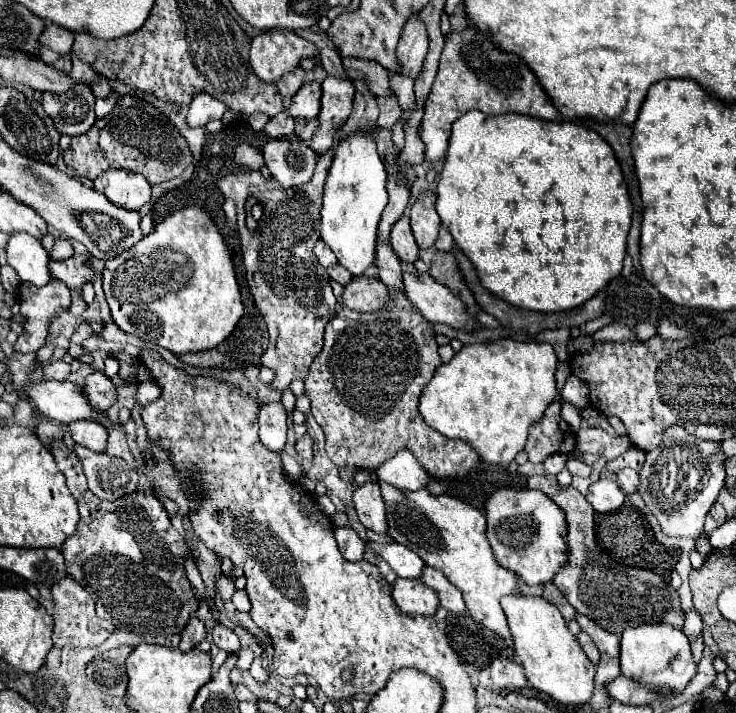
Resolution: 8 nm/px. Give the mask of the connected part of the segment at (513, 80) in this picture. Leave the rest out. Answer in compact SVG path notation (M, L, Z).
M465 27L459 33L447 35L445 49L439 59L439 71L427 97L421 129L421 139L427 147L427 161L437 163L445 157L451 135L451 123L471 109L479 109L489 115L521 113L545 121L553 121L559 117L559 111L547 99L537 77L519 57L511 53L501 53L491 41L487 41L485 35L477 33L475 27Z

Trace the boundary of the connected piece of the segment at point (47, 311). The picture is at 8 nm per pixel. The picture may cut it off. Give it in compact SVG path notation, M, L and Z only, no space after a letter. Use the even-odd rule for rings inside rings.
M25 281L19 285L19 313L25 317L23 333L19 333L19 339L15 341L17 353L31 353L45 345L45 339L49 335L49 323L51 319L69 309L71 305L71 291L63 285L63 281L49 281L45 287L25 285Z

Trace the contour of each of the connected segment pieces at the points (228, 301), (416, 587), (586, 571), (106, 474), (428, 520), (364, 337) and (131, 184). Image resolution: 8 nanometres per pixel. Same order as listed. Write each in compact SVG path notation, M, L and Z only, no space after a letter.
M193 205L171 213L157 223L149 235L125 253L109 259L103 269L103 291L113 321L125 333L165 347L177 355L207 351L223 343L243 315L243 301L235 279L231 251L207 209Z
M397 579L393 585L393 599L403 613L409 615L435 615L439 597L419 579Z
M553 475L529 477L527 487L543 491L565 511L569 559L561 567L561 571L557 571L553 583L577 613L591 617L599 627L615 635L621 635L627 627L659 621L683 629L683 609L679 605L677 591L659 573L625 565L623 561L617 561L603 551L603 547L595 539L595 511L577 489L561 487Z
M75 445L75 453L83 463L89 489L103 501L113 501L137 491L137 471L119 457L97 453Z
M379 481L379 485L389 519L389 537L413 549L429 567L441 569L443 575L463 593L471 617L511 645L511 633L499 599L503 595L519 593L517 575L495 561L485 537L485 515L457 497L431 495L427 487L419 491L401 491L385 481Z
M389 177L387 191L389 191L389 203L387 203L385 213L381 215L381 221L379 221L375 265L379 269L377 279L389 289L389 301L399 301L399 305L379 309L373 313L337 309L333 319L325 327L323 349L317 355L317 359L313 359L309 375L305 379L305 395L311 399L311 413L315 415L317 423L321 425L321 429L325 433L327 455L337 467L353 463L359 469L373 471L377 465L381 465L385 459L389 459L397 449L407 447L407 449L413 449L415 457L429 471L429 475L433 475L437 479L465 477L467 473L473 473L479 467L477 453L465 441L445 439L443 435L439 435L437 431L427 427L417 411L419 395L421 395L423 387L431 381L431 377L435 375L435 369L441 365L441 357L437 353L433 325L429 321L425 321L425 317L421 317L421 313L405 297L401 263L389 245L389 231L391 231L393 223L403 215L407 203L409 203L409 189L403 183L399 183L395 177Z
M109 169L101 173L95 181L93 187L105 197L125 209L141 209L149 199L151 199L151 184L139 173L131 173L125 169Z

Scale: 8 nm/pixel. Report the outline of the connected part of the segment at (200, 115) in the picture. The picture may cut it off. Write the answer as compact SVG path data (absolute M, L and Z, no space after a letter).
M197 93L189 105L187 121L191 127L203 127L213 119L221 119L229 107L223 101L217 101L211 93Z

